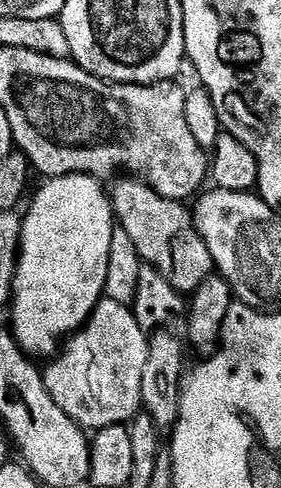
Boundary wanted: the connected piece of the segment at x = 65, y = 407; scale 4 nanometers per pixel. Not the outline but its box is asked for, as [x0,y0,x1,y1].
[42,296,148,432]

